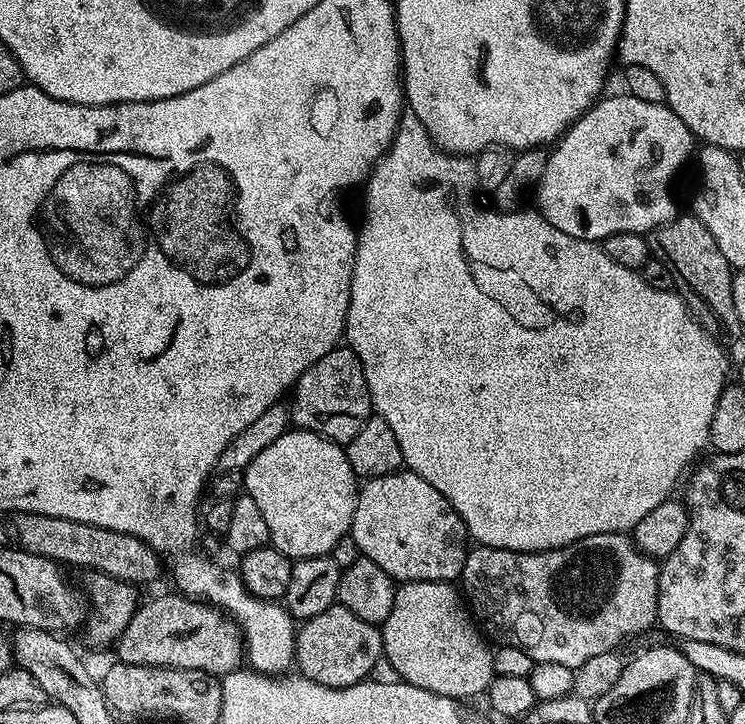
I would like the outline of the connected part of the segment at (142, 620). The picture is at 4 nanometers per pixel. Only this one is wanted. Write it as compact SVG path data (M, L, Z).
M171 595L156 596L149 604L141 603L137 607L114 645L119 663L202 670L217 678L223 678L245 663L244 637L231 616L202 600Z

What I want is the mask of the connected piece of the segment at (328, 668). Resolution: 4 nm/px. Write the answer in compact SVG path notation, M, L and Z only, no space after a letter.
M337 602L322 610L322 614L299 625L294 664L299 675L308 680L331 688L345 688L369 679L374 662L382 657L383 651L384 638L381 629L370 622L362 622L358 614L350 614L346 606Z

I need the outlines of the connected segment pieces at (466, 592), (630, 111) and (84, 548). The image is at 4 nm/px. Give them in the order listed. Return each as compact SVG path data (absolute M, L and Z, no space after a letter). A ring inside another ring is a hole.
M607 532L545 552L472 546L458 580L464 583L462 596L467 607L493 641L526 650L536 664L558 662L558 666L575 670L598 654L617 651L627 636L640 636L657 623L659 577L660 564L640 551L631 535Z
M605 95L597 100L555 141L534 193L535 203L540 203L540 215L548 219L550 226L558 226L562 234L570 234L570 238L603 242L610 234L647 234L653 228L670 223L677 215L676 200L672 197L672 179L693 155L692 131L667 103L642 102L642 98L619 95Z
M20 514L13 519L12 524L17 541L25 551L59 564L92 568L91 571L95 573L109 576L113 580L126 581L133 586L154 582L164 574L161 555L134 535L74 522L73 519L50 518L49 515Z

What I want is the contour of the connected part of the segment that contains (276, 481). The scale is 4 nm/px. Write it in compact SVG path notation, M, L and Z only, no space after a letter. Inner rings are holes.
M289 430L282 434L282 438L270 442L270 446L266 446L266 450L243 469L243 473L244 492L258 502L258 510L262 510L266 517L266 526L270 526L271 547L282 555L293 561L327 556L338 538L349 535L356 509L358 478L350 466L347 451L341 445L313 432Z

